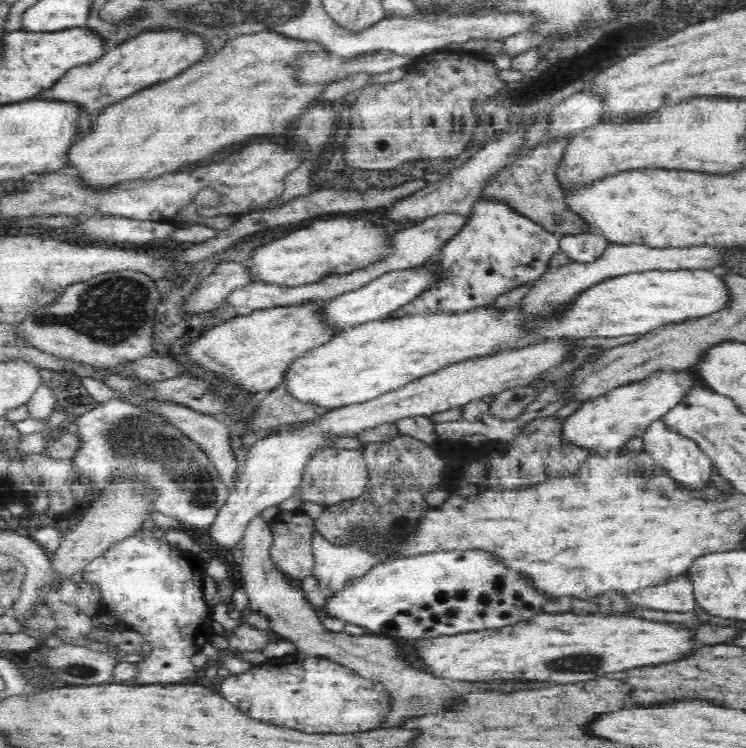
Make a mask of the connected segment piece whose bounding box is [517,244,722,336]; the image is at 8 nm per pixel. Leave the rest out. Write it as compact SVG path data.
M637 244L618 246L607 246L605 254L594 262L574 263L566 262L564 264L556 264L544 273L540 280L530 286L526 296L520 300L517 306L517 314L519 315L519 324L517 326L518 335L534 336L542 327L542 323L556 322L561 320L574 308L574 304L578 299L589 291L591 288L597 287L605 280L613 279L617 276L624 276L638 272L646 271L662 271L662 270L682 270L682 269L704 269L715 270L715 265L720 260L719 250L722 247L714 248L648 248L646 246L638 246Z

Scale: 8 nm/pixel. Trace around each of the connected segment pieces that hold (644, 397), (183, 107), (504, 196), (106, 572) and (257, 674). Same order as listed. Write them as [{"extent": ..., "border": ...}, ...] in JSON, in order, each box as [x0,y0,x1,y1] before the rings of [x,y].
[{"extent":[559,373,692,460],"border":[[[685,373],[652,376],[641,383],[626,384],[598,399],[584,403],[561,422],[559,440],[567,447],[587,452],[590,457],[606,460],[615,452],[625,451],[626,444],[641,437],[647,428],[670,408],[674,408],[692,384],[692,376]]]},{"extent":[63,32,324,195],"border":[[[271,32],[228,40],[224,48],[210,54],[210,58],[194,64],[173,79],[148,87],[106,108],[97,119],[94,118],[90,134],[72,143],[66,152],[63,176],[73,179],[79,187],[90,193],[102,195],[130,182],[156,180],[166,174],[182,173],[194,164],[222,158],[230,146],[240,146],[268,134],[284,134],[290,126],[296,124],[298,117],[310,107],[314,96],[323,89],[318,86],[300,86],[293,79],[293,56],[306,49],[324,51],[317,44],[284,39]]]},{"extent":[478,139,585,235],"border":[[[568,139],[554,143],[543,141],[536,149],[518,156],[510,166],[498,169],[484,184],[478,202],[501,204],[551,233],[562,235],[573,228],[583,227],[585,220],[574,212],[565,192],[562,192],[558,180],[555,179],[555,169],[562,160],[566,143]]]},{"extent":[82,526,215,684],"border":[[[154,526],[152,532],[150,532],[150,529],[147,530],[144,527],[138,527],[134,529],[130,535],[114,541],[106,551],[100,556],[95,557],[94,560],[91,560],[86,565],[86,568],[82,570],[82,580],[84,580],[86,584],[90,584],[90,586],[98,592],[98,596],[100,596],[100,602],[98,602],[100,611],[97,612],[96,616],[110,619],[110,621],[112,621],[116,627],[120,627],[120,629],[138,632],[138,634],[144,638],[144,641],[148,642],[150,645],[149,653],[142,653],[143,658],[140,658],[138,662],[134,662],[135,674],[129,679],[130,682],[134,682],[134,684],[180,684],[180,682],[184,682],[184,680],[198,675],[199,669],[193,664],[193,658],[200,653],[202,648],[204,648],[206,644],[209,644],[212,637],[215,636],[214,630],[212,629],[212,626],[214,626],[214,608],[209,605],[206,597],[204,597],[204,580],[206,580],[207,576],[206,566],[206,560],[201,555],[184,550],[184,548],[180,548],[180,546],[168,542],[160,528]]]},{"extent":[220,652,392,732],"border":[[[300,652],[288,657],[269,658],[250,671],[230,673],[220,682],[220,694],[236,704],[250,718],[296,728],[300,732],[364,732],[378,726],[392,702],[386,690],[370,690],[382,686],[360,677],[334,661],[306,657]]]}]

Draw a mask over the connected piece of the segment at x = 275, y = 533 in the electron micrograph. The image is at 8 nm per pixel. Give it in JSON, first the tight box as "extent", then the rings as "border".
{"extent":[268,510,313,578],"border":[[[283,510],[272,522],[268,554],[276,570],[294,578],[311,574],[313,520],[300,511]]]}

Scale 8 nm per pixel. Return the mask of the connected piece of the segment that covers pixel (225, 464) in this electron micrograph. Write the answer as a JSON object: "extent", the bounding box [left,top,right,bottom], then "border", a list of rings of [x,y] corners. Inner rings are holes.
{"extent":[140,402,238,485],"border":[[[140,402],[146,407],[154,408],[164,414],[176,427],[201,444],[210,459],[217,464],[222,481],[227,485],[234,484],[238,476],[238,467],[234,454],[230,449],[229,432],[224,423],[210,415],[198,414],[190,408],[176,406],[175,404],[159,404],[159,402]]]}

